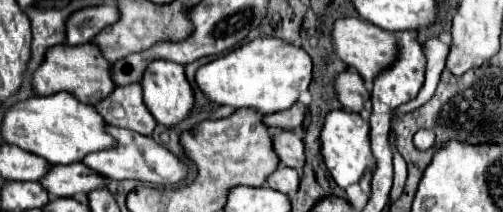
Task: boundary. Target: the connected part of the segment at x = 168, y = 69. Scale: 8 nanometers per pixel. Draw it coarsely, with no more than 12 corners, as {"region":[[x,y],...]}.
{"region":[[154,60],[140,84],[158,124],[190,114],[194,92],[184,66]]}

